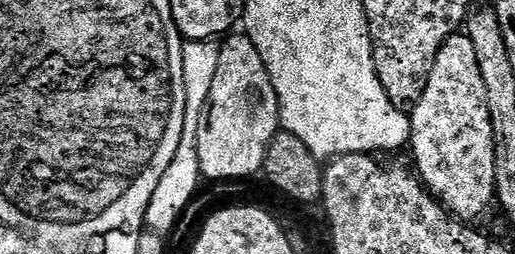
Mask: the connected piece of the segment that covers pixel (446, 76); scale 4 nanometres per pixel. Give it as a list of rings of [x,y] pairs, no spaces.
[[[458,31],[442,43],[438,59],[434,59],[434,71],[430,71],[430,83],[426,83],[422,99],[411,106],[410,116],[410,150],[421,182],[453,217],[476,223],[496,201],[494,135],[486,103],[486,83],[482,83],[474,43],[463,32]]]

